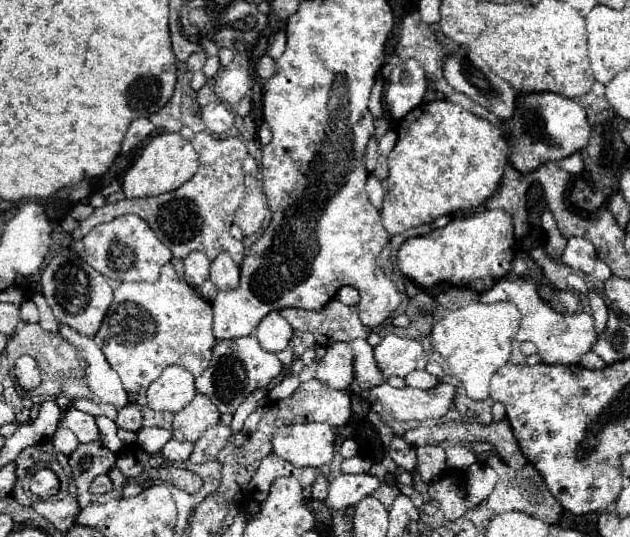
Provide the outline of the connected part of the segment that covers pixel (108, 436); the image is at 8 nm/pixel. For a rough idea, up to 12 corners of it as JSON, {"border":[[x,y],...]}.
{"border":[[97,417],[101,443],[113,453],[123,449],[117,425],[107,417]]}

